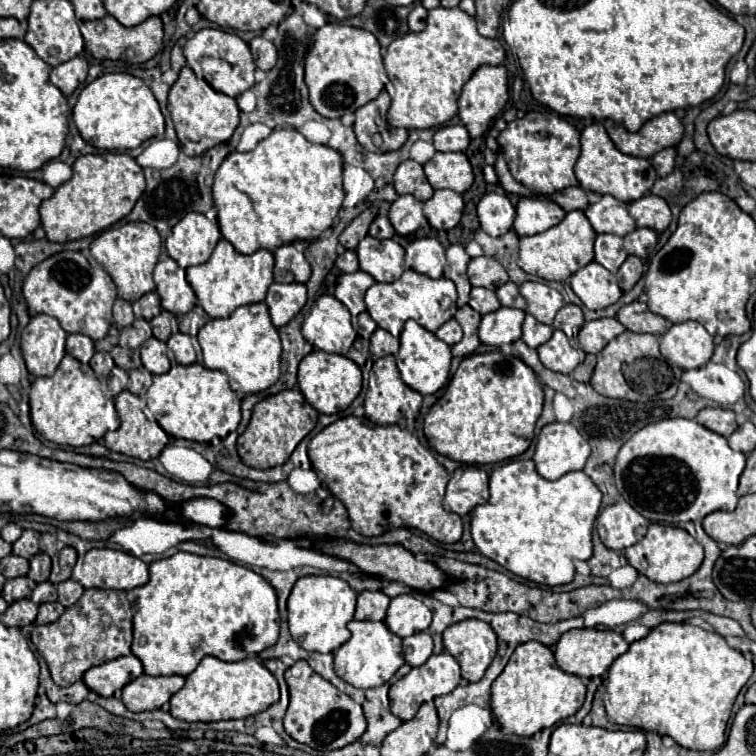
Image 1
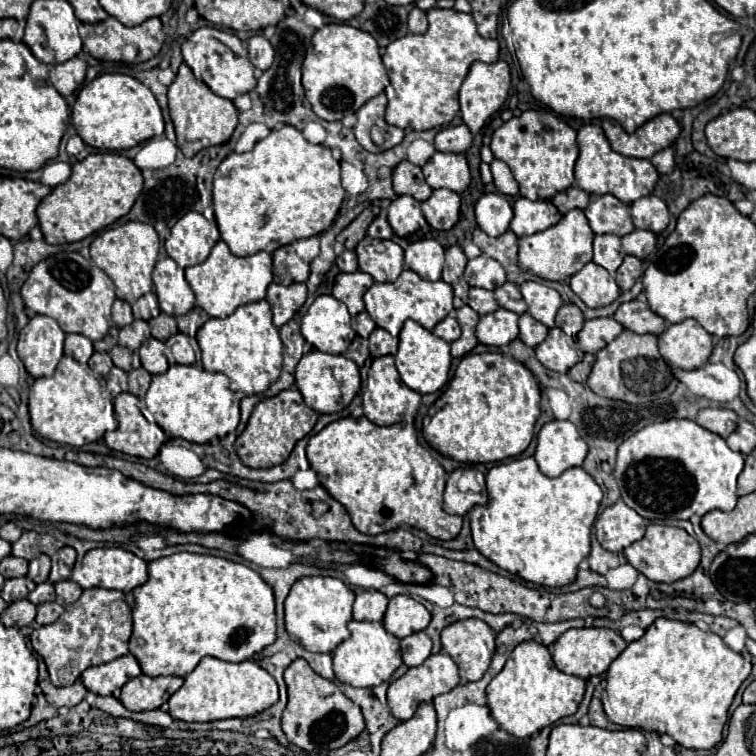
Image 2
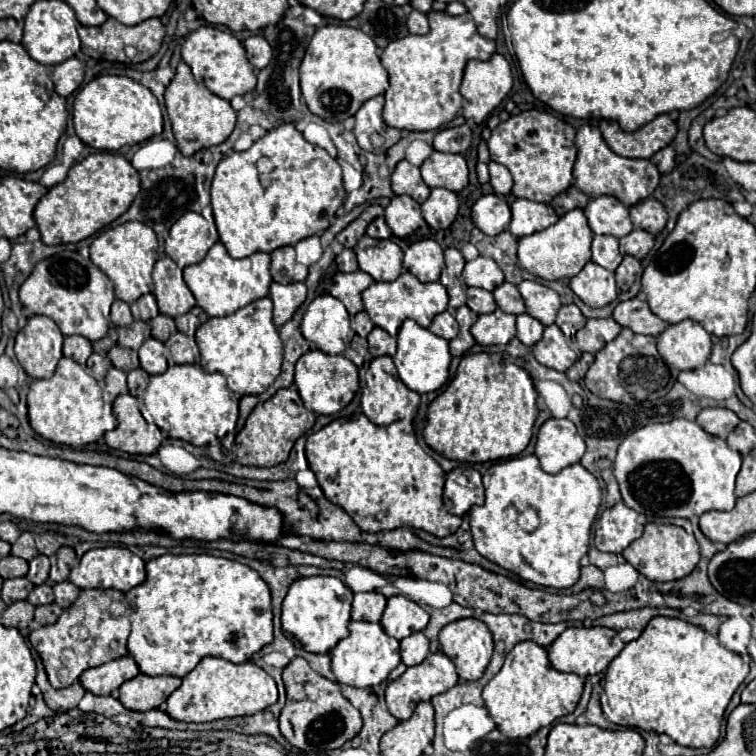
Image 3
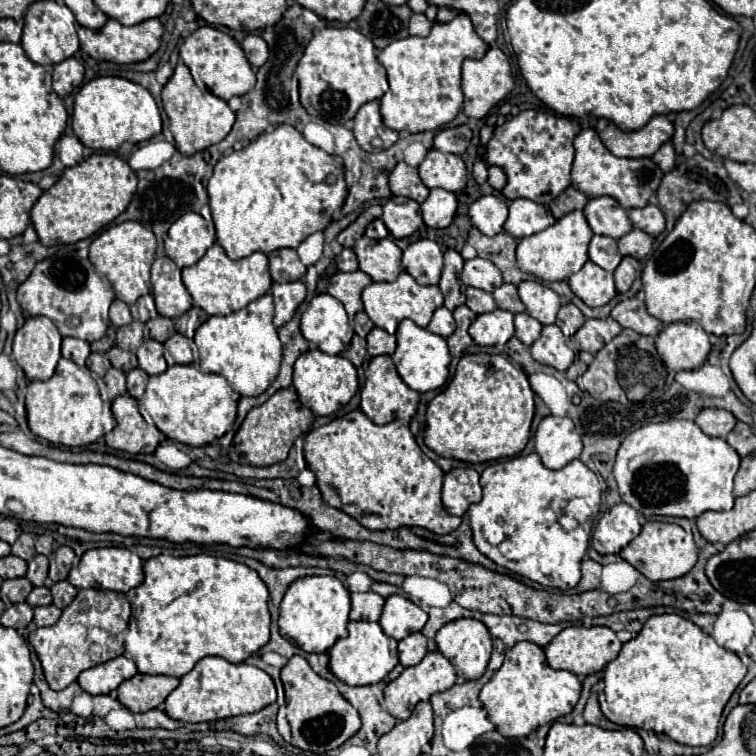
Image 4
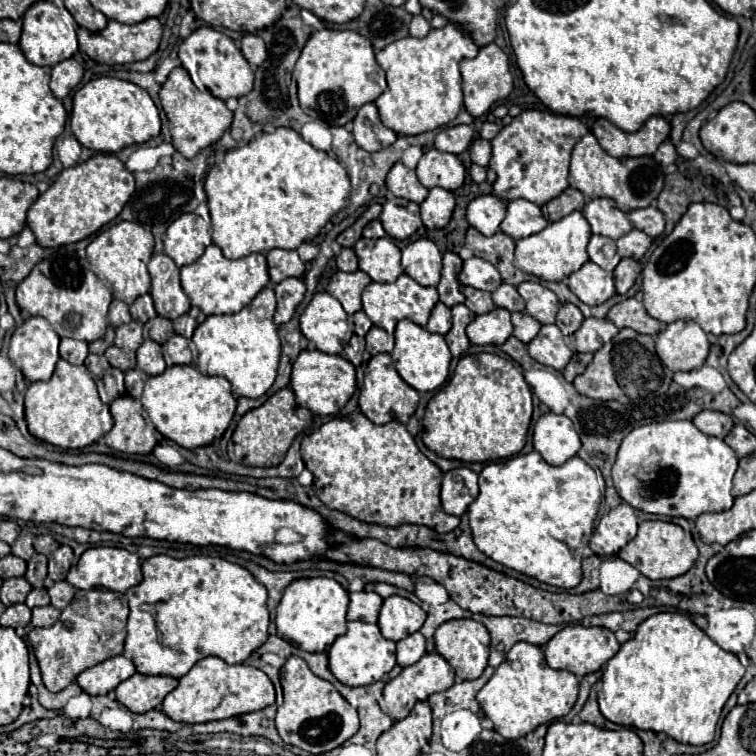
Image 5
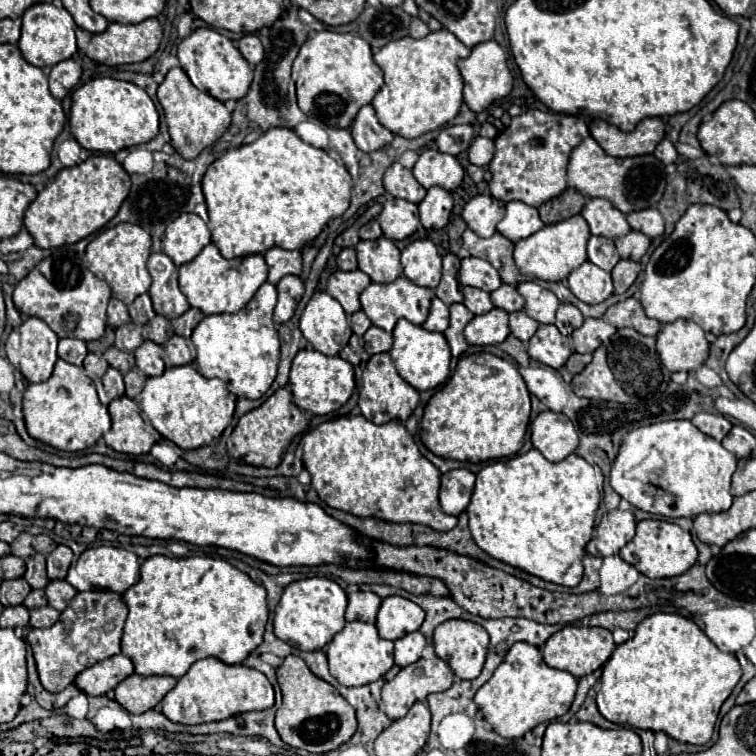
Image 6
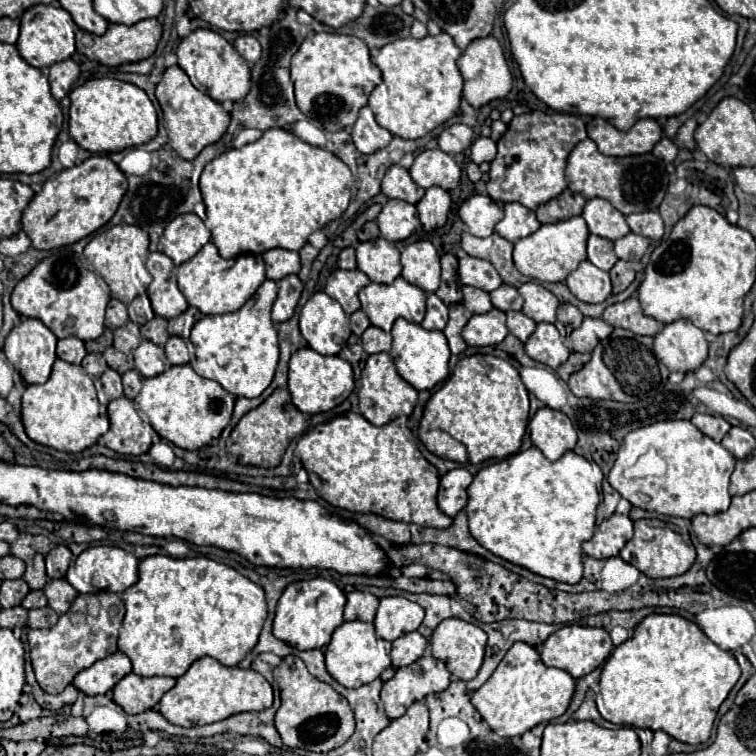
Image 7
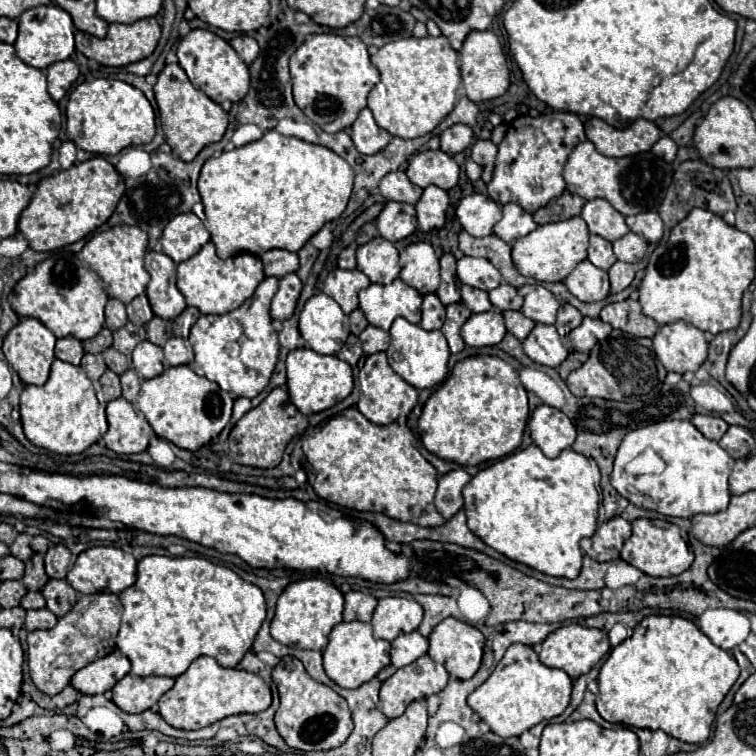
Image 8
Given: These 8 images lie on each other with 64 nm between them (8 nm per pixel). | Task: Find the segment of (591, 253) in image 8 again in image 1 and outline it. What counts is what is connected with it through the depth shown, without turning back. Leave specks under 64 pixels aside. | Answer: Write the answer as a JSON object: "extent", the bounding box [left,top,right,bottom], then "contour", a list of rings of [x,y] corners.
{"extent":[594,234,628,274],"contour":[[[598,234],[594,252],[596,252],[594,260],[598,264],[602,264],[604,268],[608,268],[612,274],[616,274],[618,268],[622,266],[622,262],[628,258],[628,254],[624,250],[624,240],[616,234]]]}

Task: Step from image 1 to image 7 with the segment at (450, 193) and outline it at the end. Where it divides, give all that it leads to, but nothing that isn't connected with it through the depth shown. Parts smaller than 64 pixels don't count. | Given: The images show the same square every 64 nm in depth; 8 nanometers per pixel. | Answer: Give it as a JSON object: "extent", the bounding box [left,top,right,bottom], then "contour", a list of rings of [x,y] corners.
{"extent":[416,186,450,232],"contour":[[[432,186],[426,190],[426,196],[416,204],[418,208],[418,216],[422,222],[422,228],[426,232],[434,230],[434,228],[442,228],[448,220],[448,212],[450,212],[450,194],[438,186]]]}

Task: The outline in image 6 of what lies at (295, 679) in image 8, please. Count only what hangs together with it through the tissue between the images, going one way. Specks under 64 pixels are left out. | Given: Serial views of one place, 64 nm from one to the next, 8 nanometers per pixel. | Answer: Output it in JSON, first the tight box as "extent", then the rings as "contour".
{"extent":[276,654,356,754],"contour":[[[290,654],[284,658],[284,664],[278,668],[278,684],[284,702],[276,712],[276,730],[286,744],[312,754],[326,754],[352,738],[356,732],[356,712],[332,684],[314,676],[300,656]]]}

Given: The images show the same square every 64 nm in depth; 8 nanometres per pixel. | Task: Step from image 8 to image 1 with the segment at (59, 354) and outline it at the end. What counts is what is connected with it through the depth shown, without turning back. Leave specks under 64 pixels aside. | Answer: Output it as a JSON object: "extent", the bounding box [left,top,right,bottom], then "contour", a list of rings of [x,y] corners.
{"extent":[68,334,94,362],"contour":[[[68,334],[68,350],[70,356],[74,356],[80,362],[90,362],[90,358],[94,356],[94,342],[92,338],[84,336],[84,334]]]}

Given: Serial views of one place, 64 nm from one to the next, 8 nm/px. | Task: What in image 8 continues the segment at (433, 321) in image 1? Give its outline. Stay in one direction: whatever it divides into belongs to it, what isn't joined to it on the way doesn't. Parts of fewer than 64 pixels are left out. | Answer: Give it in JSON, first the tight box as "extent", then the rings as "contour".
{"extent":[360,278,422,330],"contour":[[[396,278],[392,284],[370,284],[360,290],[360,308],[372,326],[390,330],[394,318],[402,316],[412,324],[420,322],[422,316],[422,294]]]}

